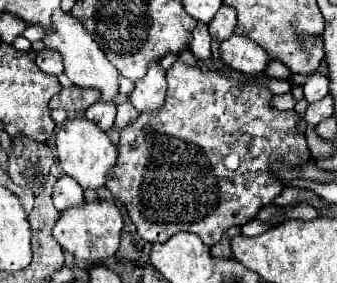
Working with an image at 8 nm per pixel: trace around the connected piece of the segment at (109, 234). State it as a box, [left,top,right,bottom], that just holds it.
[53,199,123,263]

